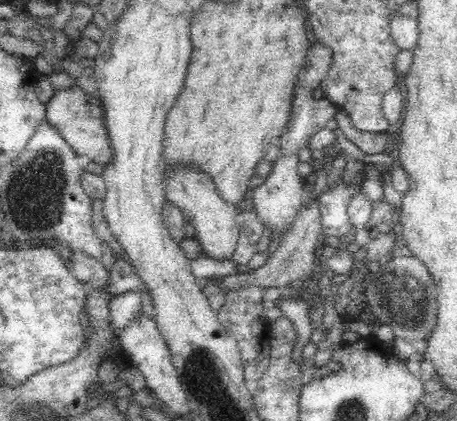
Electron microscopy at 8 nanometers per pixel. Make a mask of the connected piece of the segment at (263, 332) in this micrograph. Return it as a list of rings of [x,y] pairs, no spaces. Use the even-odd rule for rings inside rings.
[[[242,288],[236,292],[227,292],[222,309],[215,314],[217,320],[240,347],[240,358],[247,388],[254,393],[264,370],[268,368],[268,358],[271,355],[271,322],[265,317],[261,288]]]

